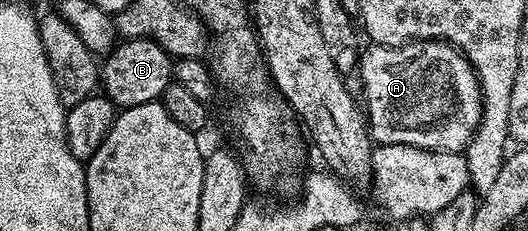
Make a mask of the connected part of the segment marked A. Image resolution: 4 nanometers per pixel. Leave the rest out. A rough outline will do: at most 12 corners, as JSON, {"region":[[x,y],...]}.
{"region":[[443,40],[383,44],[357,74],[375,144],[462,153],[475,67]]}

